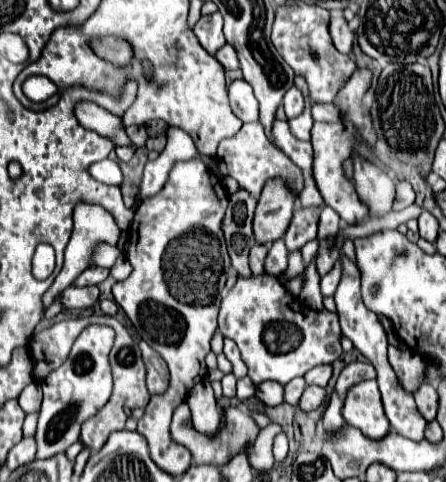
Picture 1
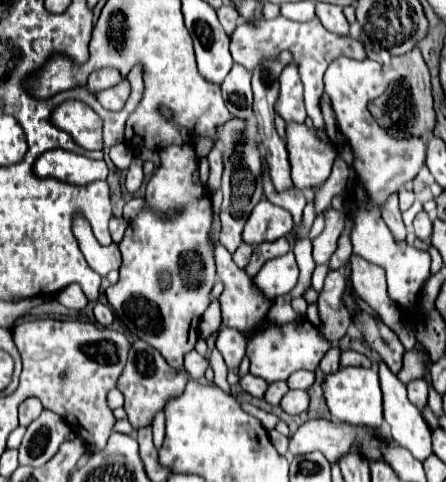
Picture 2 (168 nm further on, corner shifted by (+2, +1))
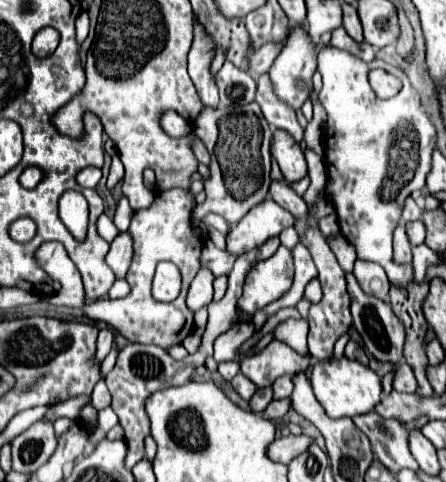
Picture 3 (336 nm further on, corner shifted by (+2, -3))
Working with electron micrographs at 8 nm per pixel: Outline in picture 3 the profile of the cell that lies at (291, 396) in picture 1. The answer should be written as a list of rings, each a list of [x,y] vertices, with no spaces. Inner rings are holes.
[[[259,388],[259,390],[251,396],[251,400],[249,400],[251,412],[263,412],[271,400],[273,400],[271,388]]]

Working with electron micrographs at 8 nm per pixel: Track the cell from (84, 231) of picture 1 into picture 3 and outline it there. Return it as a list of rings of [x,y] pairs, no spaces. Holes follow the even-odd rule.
[[[101,214],[99,220],[97,220],[97,234],[99,234],[103,240],[111,242],[111,240],[119,234],[119,230],[115,228],[115,224],[113,224],[111,218],[107,218],[105,214]]]

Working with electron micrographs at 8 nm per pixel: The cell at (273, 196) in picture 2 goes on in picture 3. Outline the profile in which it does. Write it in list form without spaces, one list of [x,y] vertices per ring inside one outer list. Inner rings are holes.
[[[309,228],[307,234],[301,238],[301,242],[309,248],[311,256],[313,256],[313,262],[317,266],[317,278],[321,280],[321,286],[323,286],[323,298],[321,302],[313,304],[309,308],[309,316],[307,316],[307,322],[309,322],[309,352],[311,356],[315,356],[317,360],[325,360],[333,354],[333,344],[335,340],[345,334],[351,326],[351,312],[349,312],[349,294],[347,294],[347,286],[345,286],[345,274],[341,270],[341,266],[337,264],[335,260],[335,254],[331,252],[331,248],[327,246],[323,234],[317,230],[317,228]]]

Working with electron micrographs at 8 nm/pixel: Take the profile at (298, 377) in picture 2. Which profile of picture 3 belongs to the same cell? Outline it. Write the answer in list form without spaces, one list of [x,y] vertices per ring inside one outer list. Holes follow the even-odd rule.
[[[283,376],[283,378],[277,378],[273,382],[273,400],[281,400],[281,398],[289,398],[291,392],[293,392],[293,382],[291,382],[291,376]]]

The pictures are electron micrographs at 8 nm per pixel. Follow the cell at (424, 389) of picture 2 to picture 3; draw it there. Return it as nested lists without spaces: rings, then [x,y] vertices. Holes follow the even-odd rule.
[[[403,360],[399,362],[399,366],[395,366],[395,376],[393,376],[393,390],[397,392],[409,392],[413,394],[417,388],[417,380],[413,376],[411,366]]]

